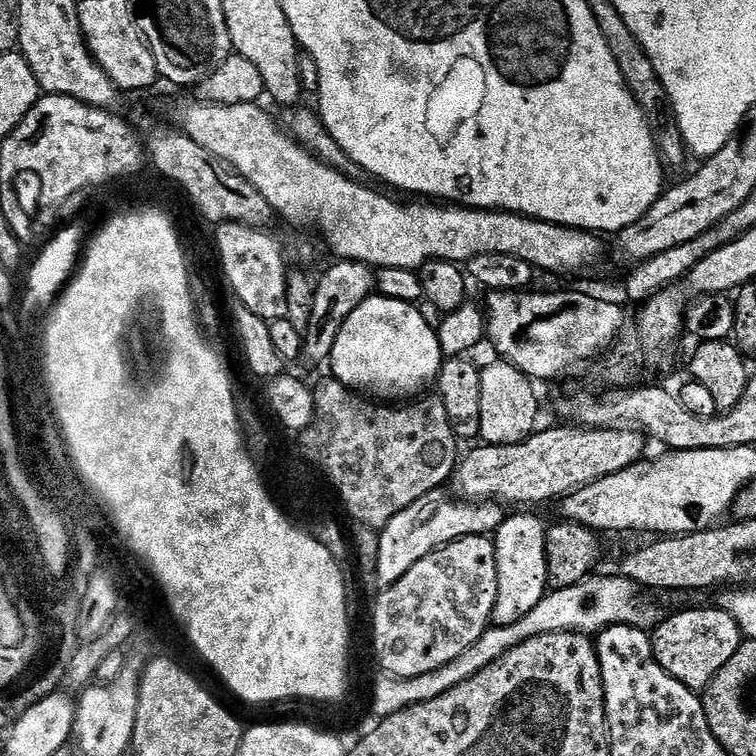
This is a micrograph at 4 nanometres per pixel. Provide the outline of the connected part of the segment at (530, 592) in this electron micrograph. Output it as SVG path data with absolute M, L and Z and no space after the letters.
M509 515L494 534L498 558L498 602L494 602L492 620L497 625L516 623L526 618L549 591L547 568L548 528L536 516Z

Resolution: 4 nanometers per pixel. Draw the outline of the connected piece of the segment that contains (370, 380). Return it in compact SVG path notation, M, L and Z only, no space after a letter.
M379 294L368 297L346 318L337 334L330 359L331 375L348 388L376 398L393 396L396 402L427 393L424 391L437 383L442 353L437 329L428 325L427 318L418 309Z

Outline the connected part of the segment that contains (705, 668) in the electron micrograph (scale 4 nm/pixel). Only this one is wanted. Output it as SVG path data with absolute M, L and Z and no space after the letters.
M718 606L688 608L663 620L664 617L651 629L652 652L662 670L693 690L706 689L718 670L734 657L742 641L738 622Z

